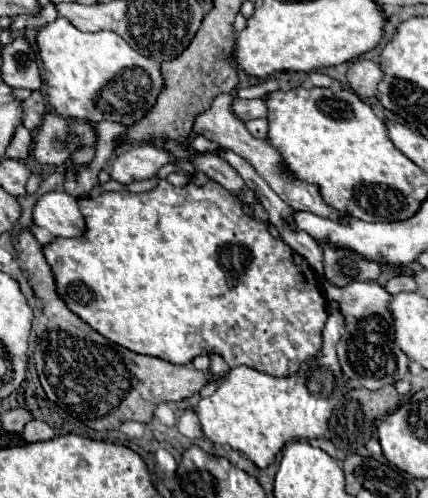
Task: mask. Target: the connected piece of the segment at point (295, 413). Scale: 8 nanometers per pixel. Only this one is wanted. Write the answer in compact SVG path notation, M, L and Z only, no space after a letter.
M329 310L321 354L305 362L305 376L295 374L277 378L249 366L233 368L215 394L201 398L195 410L205 436L215 444L227 444L233 450L243 452L259 468L267 468L289 440L321 438L329 426L329 416L335 404L343 398L345 380L335 354L343 330L341 314Z

